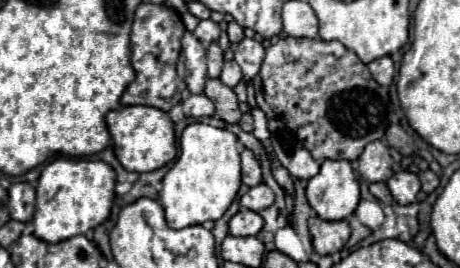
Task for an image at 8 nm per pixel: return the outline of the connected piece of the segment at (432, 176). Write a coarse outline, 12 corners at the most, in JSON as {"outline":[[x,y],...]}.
{"outline":[[430,169],[420,173],[422,191],[432,193],[440,183]]}

